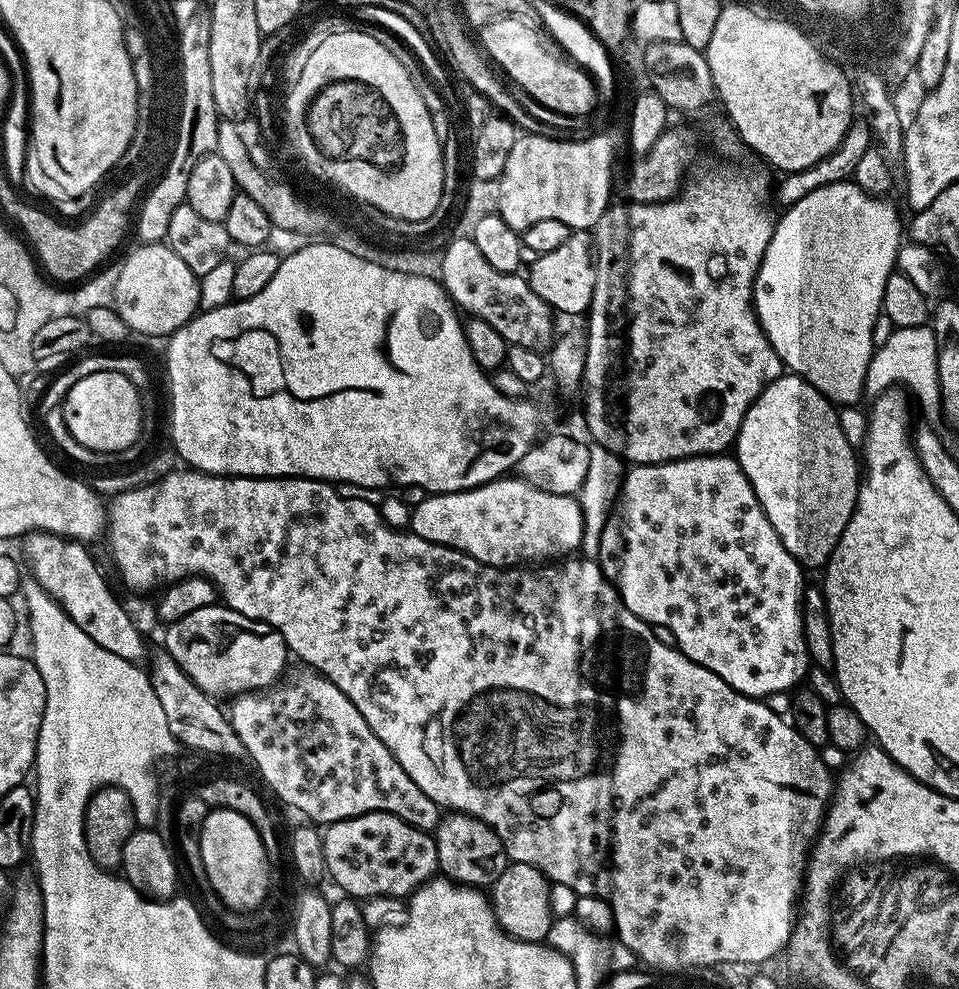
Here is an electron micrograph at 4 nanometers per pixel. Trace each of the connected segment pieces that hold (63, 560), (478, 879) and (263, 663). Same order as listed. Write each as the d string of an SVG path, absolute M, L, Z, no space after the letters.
M29 532L27 536L23 537L22 544L24 544L25 560L23 563L26 568L26 563L28 563L28 568L32 571L29 572L31 579L37 580L42 586L42 590L46 590L46 594L50 594L50 598L57 600L66 615L79 628L86 630L86 634L90 634L90 638L94 638L94 642L98 642L98 646L102 646L102 650L110 650L110 654L118 654L118 658L126 658L133 662L145 659L143 634L136 629L131 614L120 605L119 598L108 589L108 584L104 581L104 576L100 573L95 558L84 549L87 547L81 541L69 540L67 536L55 536L49 532Z
M449 811L441 815L434 833L438 850L438 868L447 879L458 884L468 884L471 888L487 889L509 866L509 858L502 846L502 838L473 816L465 812Z
M219 603L207 604L204 608L194 610L194 614L178 618L173 624L167 625L166 631L168 633L164 636L162 648L173 656L174 662L202 691L213 698L235 698L244 692L269 688L284 675L290 664L288 643L278 630L274 630L274 626L258 622L254 618L246 618L246 614L238 614L233 608L221 606Z

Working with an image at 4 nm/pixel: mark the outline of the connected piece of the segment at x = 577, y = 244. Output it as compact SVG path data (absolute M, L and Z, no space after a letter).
M588 230L569 231L562 246L540 254L538 262L527 269L526 279L538 297L557 313L565 312L568 316L576 316L579 312L580 315L587 313L592 307L596 281L596 246L593 233Z

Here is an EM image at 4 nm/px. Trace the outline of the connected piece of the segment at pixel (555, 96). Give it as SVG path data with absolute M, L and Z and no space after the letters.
M498 17L479 29L478 44L486 53L487 59L509 81L512 79L526 95L533 96L542 107L549 108L560 116L582 116L581 118L587 117L597 107L596 85L588 72L561 55L555 47L547 48L540 41L539 34L523 19Z

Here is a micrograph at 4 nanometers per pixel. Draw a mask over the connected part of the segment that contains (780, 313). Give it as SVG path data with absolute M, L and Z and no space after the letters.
M851 179L836 181L830 185L824 185L820 189L811 190L810 194L806 194L801 201L785 207L782 212L784 217L776 220L776 229L770 238L770 246L766 246L766 254L758 266L756 281L752 286L752 305L756 311L756 317L770 346L774 346L778 358L784 363L785 369L791 375L800 376L806 382L810 382L810 386L817 388L827 400L831 400L836 406L856 404L860 400L860 395L865 395L866 392L864 387L866 370L872 361L874 341L877 339L876 319L879 321L882 316L882 294L886 290L886 282L894 275L896 256L902 245L900 216L890 201L891 199L888 198L866 194L866 190L859 188Z

